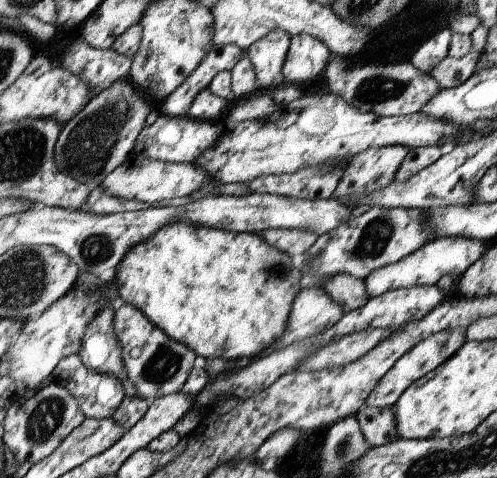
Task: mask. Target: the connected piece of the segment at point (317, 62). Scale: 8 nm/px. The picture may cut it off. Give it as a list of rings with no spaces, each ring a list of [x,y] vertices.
[[[309,34],[290,37],[290,48],[282,66],[286,83],[302,84],[324,71],[332,52],[318,38]]]

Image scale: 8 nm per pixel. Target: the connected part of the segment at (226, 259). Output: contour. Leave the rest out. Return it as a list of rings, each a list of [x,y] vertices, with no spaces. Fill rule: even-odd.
[[[172,222],[168,226],[162,226],[158,232],[154,232],[152,238],[136,244],[134,248],[128,250],[128,254],[122,258],[122,262],[115,268],[115,280],[118,284],[118,294],[120,294],[121,303],[132,304],[136,308],[142,310],[144,316],[160,328],[166,336],[170,336],[172,340],[186,345],[190,350],[196,353],[196,356],[201,356],[206,360],[214,360],[215,358],[222,358],[228,360],[229,363],[236,363],[245,360],[258,359],[261,356],[270,354],[272,344],[276,342],[276,338],[282,336],[282,332],[286,330],[288,324],[288,316],[290,316],[290,308],[294,298],[302,290],[303,275],[298,268],[292,264],[291,256],[280,252],[278,248],[272,248],[269,244],[264,242],[258,233],[251,232],[230,232],[227,230],[218,230],[217,228],[206,228],[206,226],[194,226],[190,222]]]

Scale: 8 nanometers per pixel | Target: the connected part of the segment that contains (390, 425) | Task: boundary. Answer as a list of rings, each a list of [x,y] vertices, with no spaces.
[[[364,405],[358,410],[356,417],[368,446],[379,447],[402,439],[396,432],[396,414],[393,408],[372,408]]]

